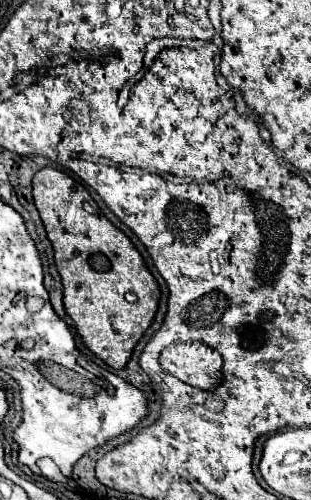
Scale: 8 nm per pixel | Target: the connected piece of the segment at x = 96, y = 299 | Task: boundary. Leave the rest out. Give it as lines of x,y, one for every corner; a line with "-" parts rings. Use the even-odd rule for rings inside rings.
44,167
34,175
34,205
42,217
46,235
54,249
54,259
58,273
62,277
64,287
64,309
68,317
74,321
78,335
82,337
84,345
100,357
106,365
112,369
122,369
130,355
134,345
140,341
144,331
150,327
156,311
158,311
158,299
160,289
148,267
144,265
144,259
132,245
132,241
108,221
106,215
100,213
96,201
90,197
86,187
66,175
64,171
58,171
54,167
-
126,293
134,293
138,297
136,303
128,303
124,299

